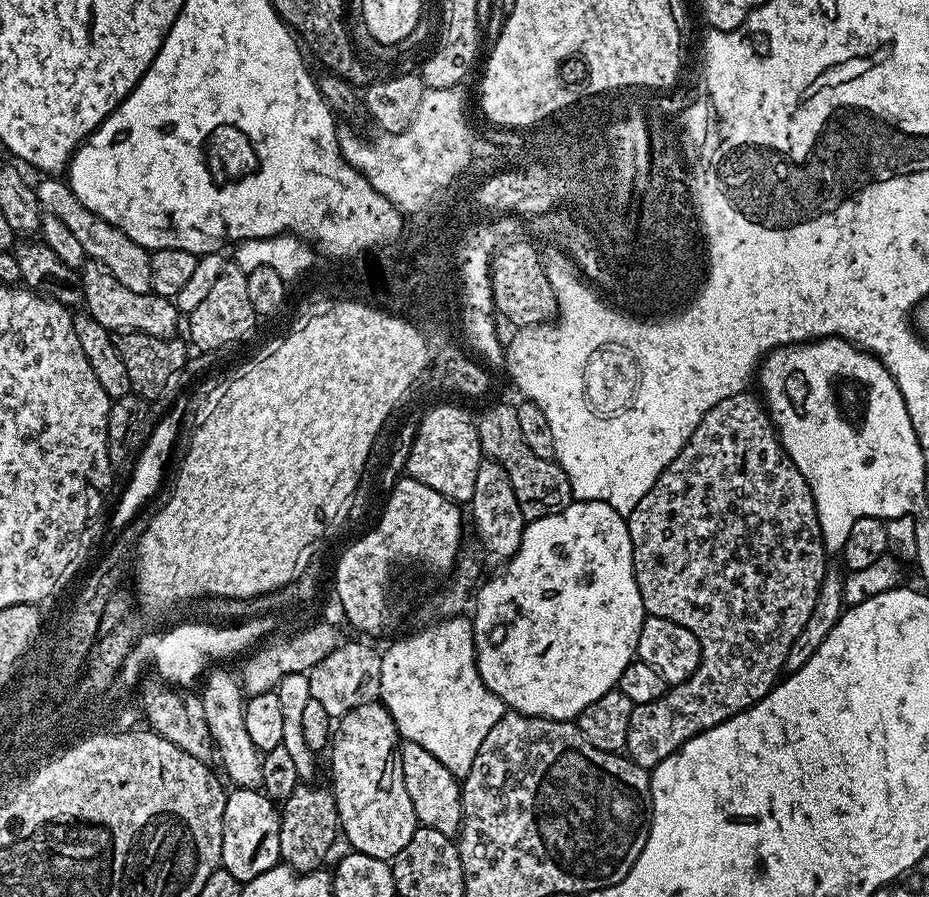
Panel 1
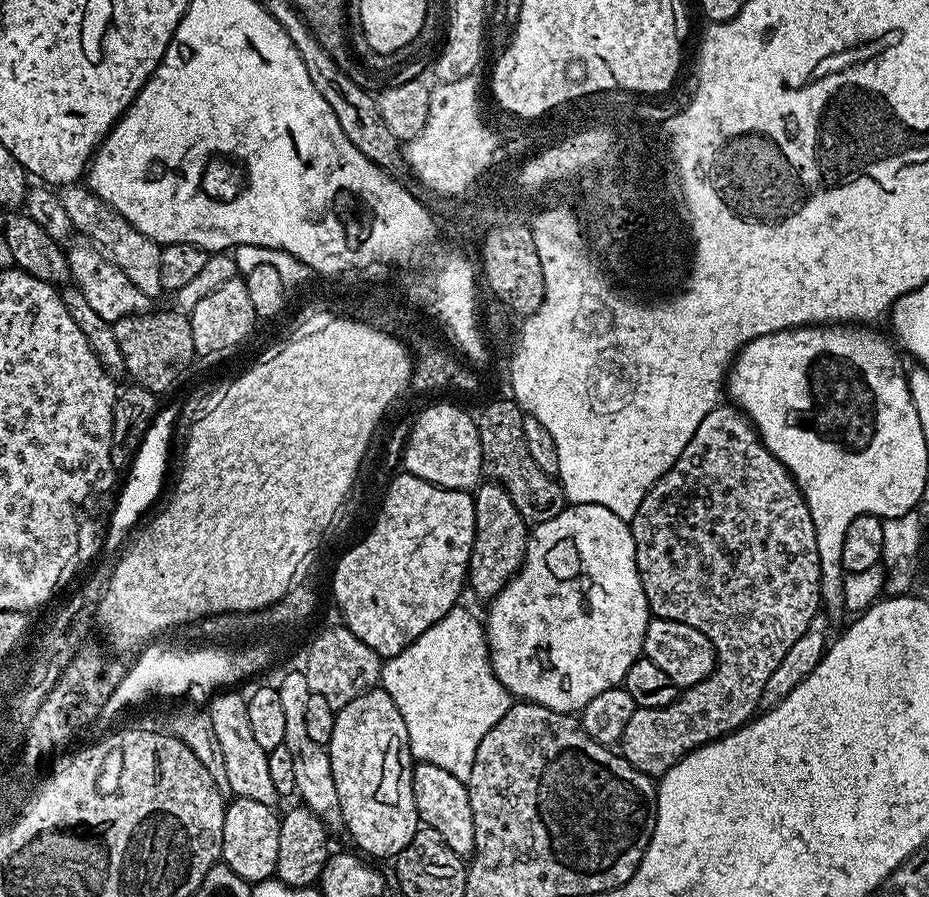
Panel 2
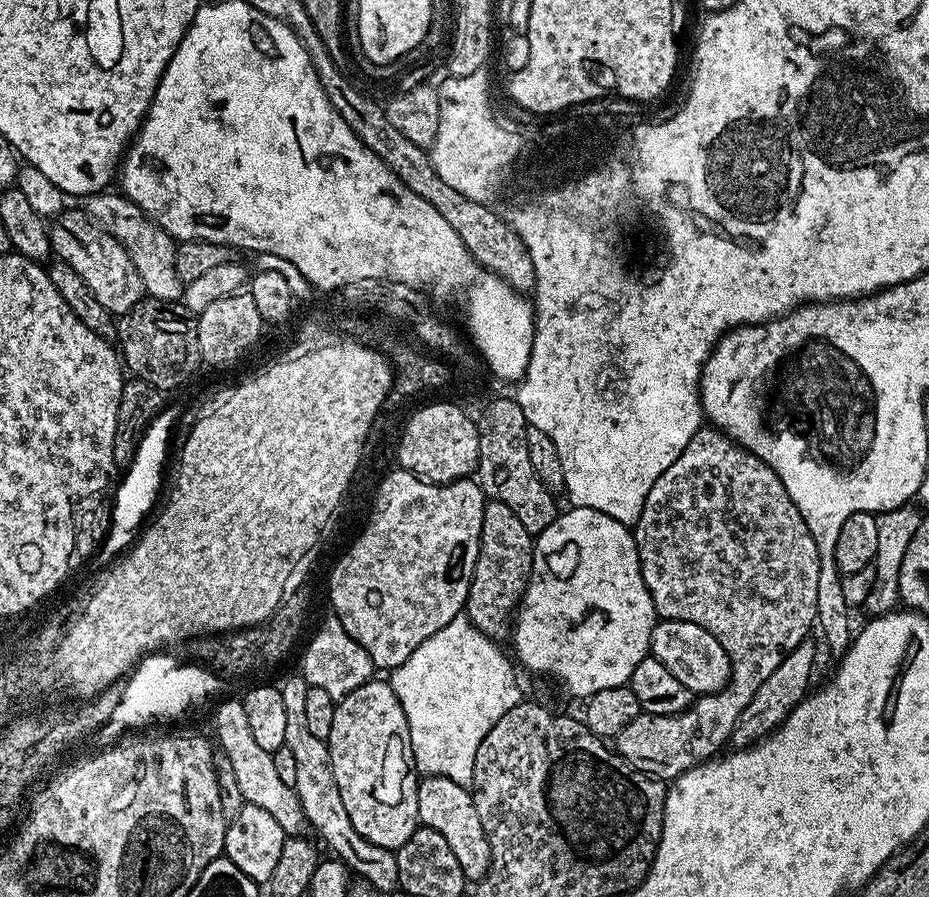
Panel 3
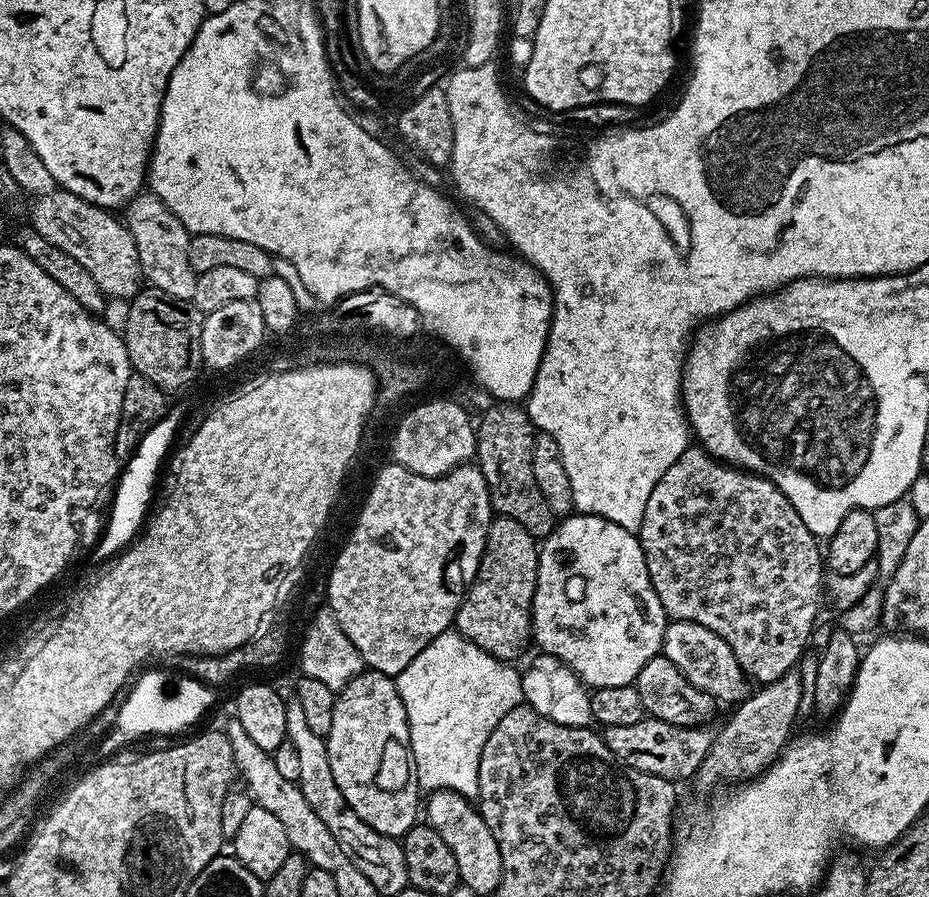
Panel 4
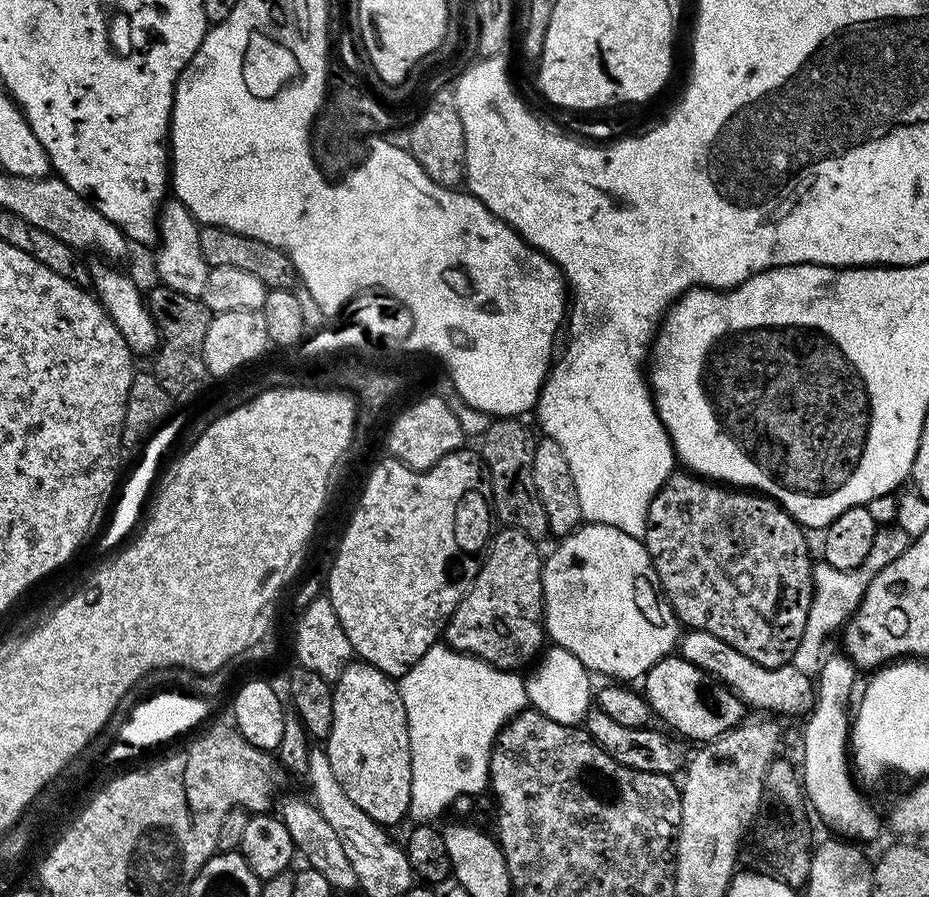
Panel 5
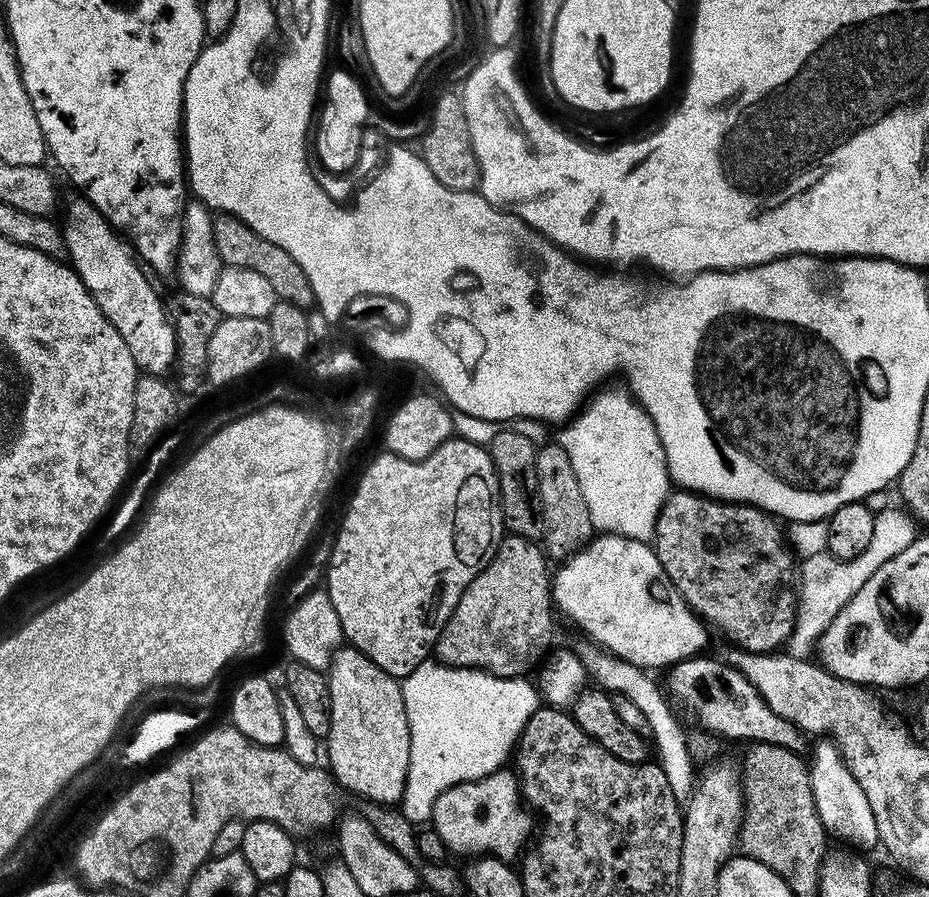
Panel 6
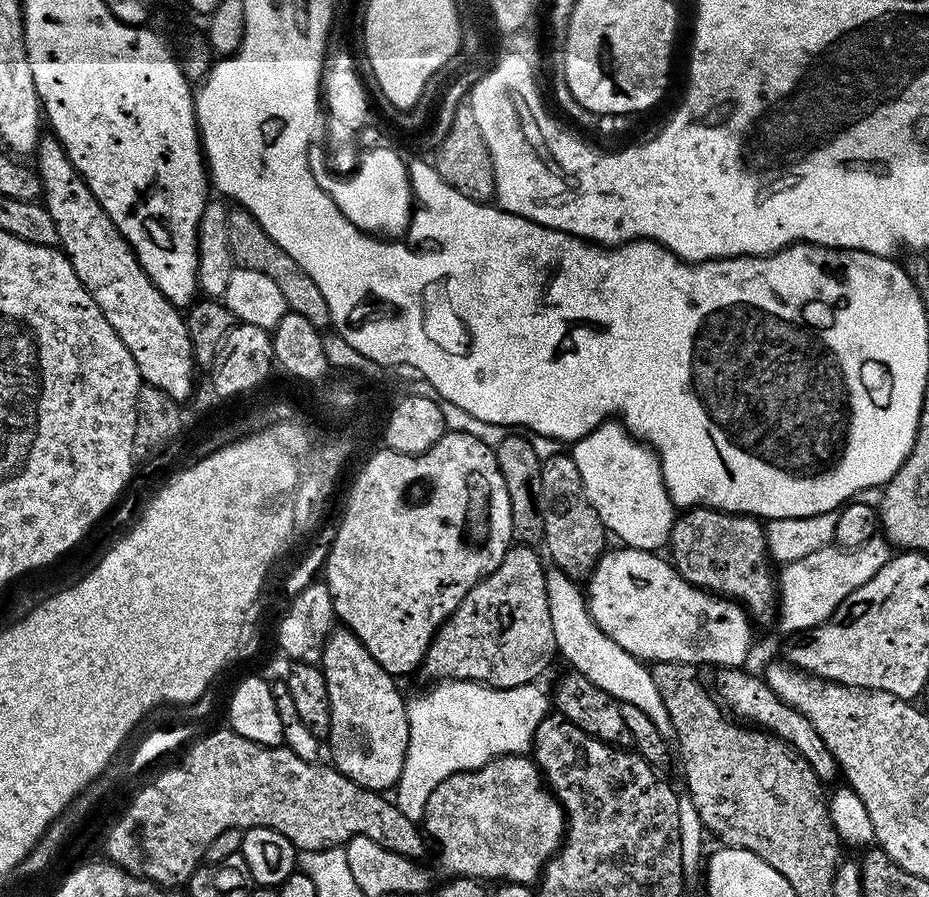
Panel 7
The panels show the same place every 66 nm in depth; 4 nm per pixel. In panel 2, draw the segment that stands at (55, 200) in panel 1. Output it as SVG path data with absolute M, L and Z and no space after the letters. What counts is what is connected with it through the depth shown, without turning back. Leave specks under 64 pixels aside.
M64 186L58 192L62 206L66 206L66 214L70 214L70 222L77 233L85 232L87 239L95 247L103 250L115 264L142 290L142 294L149 298L155 298L164 292L162 284L162 266L160 265L161 245L155 240L151 240L130 222L120 212L114 211L112 207L96 195L91 188L87 186Z

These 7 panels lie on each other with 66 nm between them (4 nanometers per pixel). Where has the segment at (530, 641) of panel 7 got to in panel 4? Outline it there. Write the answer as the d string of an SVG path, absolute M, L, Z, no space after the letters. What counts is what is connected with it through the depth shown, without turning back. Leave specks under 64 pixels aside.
M497 515L488 531L476 579L456 611L455 631L474 642L474 646L486 650L486 654L505 662L516 662L532 640L532 603L539 557L537 537L514 522L514 518Z

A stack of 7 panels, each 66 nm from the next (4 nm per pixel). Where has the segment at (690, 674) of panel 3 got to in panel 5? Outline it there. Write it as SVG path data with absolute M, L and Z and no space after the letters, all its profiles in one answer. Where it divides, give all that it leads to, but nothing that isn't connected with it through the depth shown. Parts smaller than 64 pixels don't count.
M695 630L685 631L681 635L678 641L678 652L686 662L698 666L708 675L715 676L719 683L732 689L745 705L752 707L753 704L756 707L753 709L765 710L767 713L779 714L781 717L796 716L799 712L807 714L812 710L813 677L798 670L790 662L780 668L758 666L758 662L746 658L746 654L738 654L738 650L734 650L734 646L722 642L722 638L709 632Z

